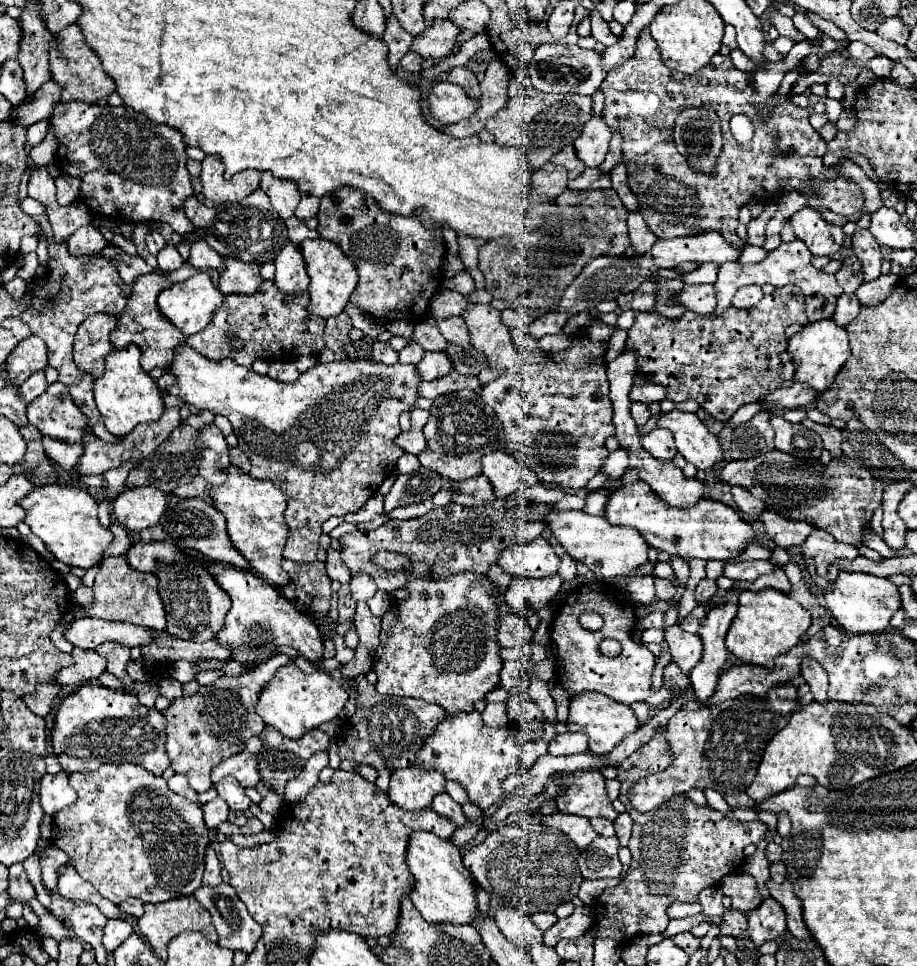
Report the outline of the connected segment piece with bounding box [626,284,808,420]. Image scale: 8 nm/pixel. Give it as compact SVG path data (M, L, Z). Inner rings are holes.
M788 284L776 288L772 294L764 296L758 306L734 308L730 306L722 316L700 316L686 312L678 320L664 318L656 312L638 314L634 326L628 330L626 344L638 352L638 370L644 372L652 382L666 388L666 398L672 402L682 402L694 398L706 412L716 420L728 420L740 406L750 402L760 402L766 394L780 388L784 380L794 378L794 362L788 360L784 330L790 324L808 324L804 314L804 298L798 286Z

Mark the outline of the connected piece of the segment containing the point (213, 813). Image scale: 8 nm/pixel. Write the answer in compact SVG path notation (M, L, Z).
M214 798L212 802L204 804L202 810L204 810L204 822L206 822L208 830L216 830L218 824L226 822L228 812L230 812L228 804L226 804L222 798Z

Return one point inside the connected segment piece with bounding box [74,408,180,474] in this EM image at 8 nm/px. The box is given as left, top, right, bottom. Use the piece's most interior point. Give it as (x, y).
(98, 456)

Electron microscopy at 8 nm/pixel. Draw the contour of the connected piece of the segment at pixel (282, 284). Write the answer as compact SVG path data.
M288 242L276 258L276 286L286 294L302 294L308 288L306 264L300 254L300 246Z

